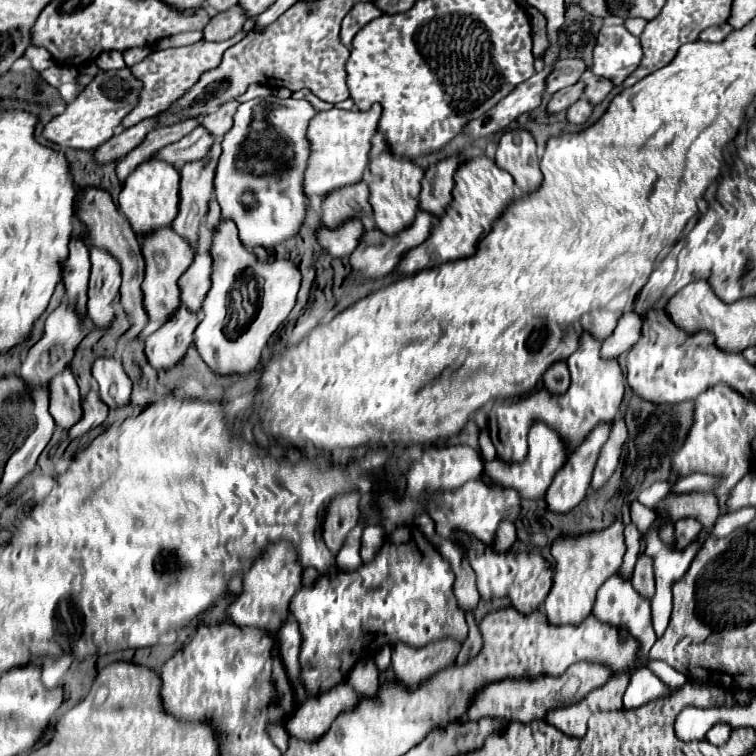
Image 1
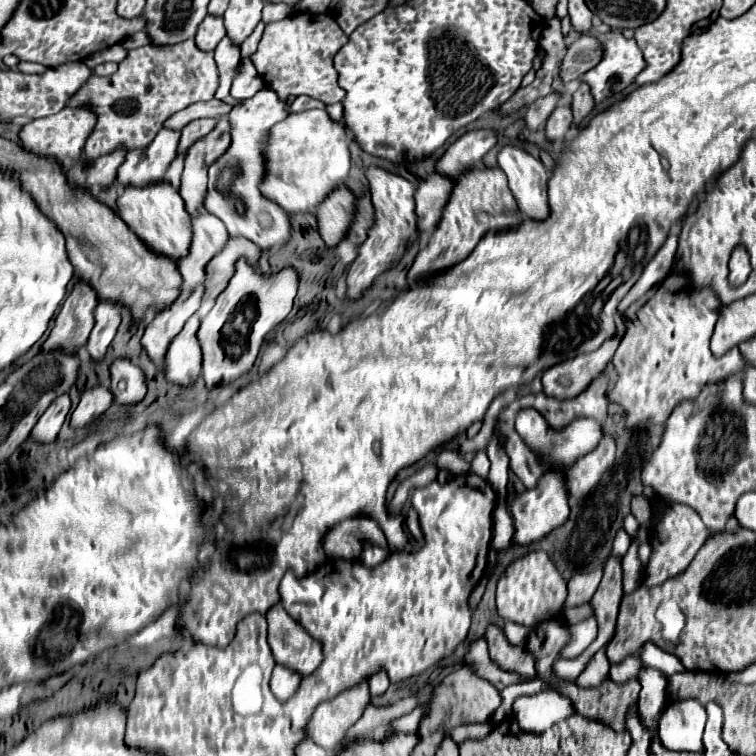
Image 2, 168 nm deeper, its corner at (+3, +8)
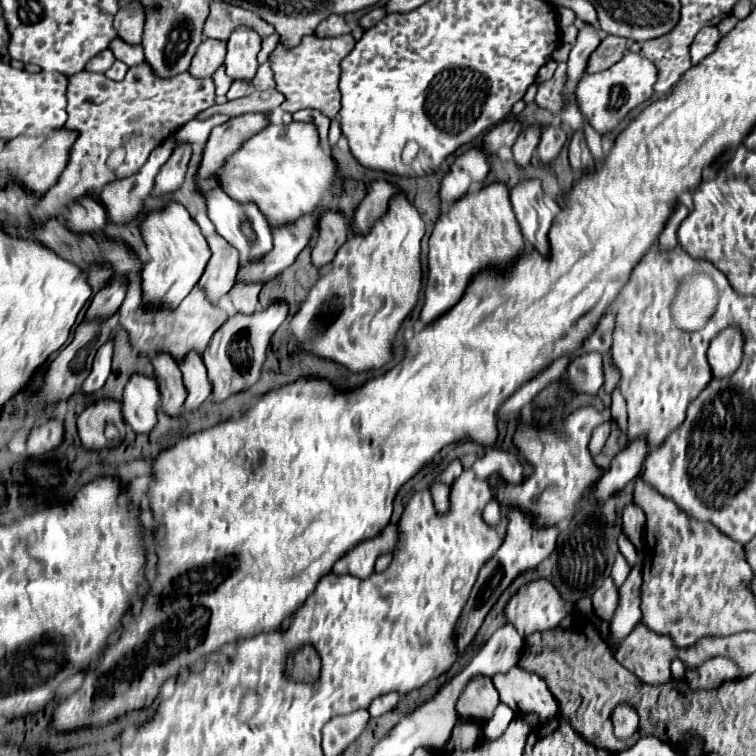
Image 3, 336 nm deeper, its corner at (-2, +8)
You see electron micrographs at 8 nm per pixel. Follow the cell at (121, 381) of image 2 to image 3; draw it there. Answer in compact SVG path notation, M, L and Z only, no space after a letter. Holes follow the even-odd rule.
M133 375L125 387L123 417L135 433L151 433L157 425L157 403L161 395L155 379Z

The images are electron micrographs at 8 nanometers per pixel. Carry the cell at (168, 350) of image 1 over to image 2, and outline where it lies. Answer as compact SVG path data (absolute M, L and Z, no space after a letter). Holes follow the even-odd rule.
M194 313L186 327L170 341L170 349L166 351L166 379L178 385L192 385L202 371L200 345L196 339L196 331L200 325L198 313Z

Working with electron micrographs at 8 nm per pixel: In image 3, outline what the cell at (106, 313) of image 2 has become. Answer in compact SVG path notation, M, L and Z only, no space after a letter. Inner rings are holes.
M107 341L97 351L97 357L95 357L93 369L91 369L91 375L81 385L81 393L83 395L91 395L91 393L99 391L105 385L105 381L109 377L109 371L111 371L111 353L113 353L113 341Z

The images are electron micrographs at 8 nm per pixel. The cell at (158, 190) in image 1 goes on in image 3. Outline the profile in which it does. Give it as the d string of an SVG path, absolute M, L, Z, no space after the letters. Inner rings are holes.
M169 203L167 209L151 213L141 223L141 235L151 255L151 263L147 263L141 273L143 307L177 309L179 301L183 301L183 297L197 285L211 257L207 241L181 203Z

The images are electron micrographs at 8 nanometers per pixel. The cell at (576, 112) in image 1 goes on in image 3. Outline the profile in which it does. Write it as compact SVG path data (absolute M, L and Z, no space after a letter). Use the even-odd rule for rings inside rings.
M553 125L545 127L543 133L541 133L541 141L537 145L539 161L543 165L551 163L559 155L559 151L561 151L561 147L563 147L565 141L567 141L567 135L565 135L565 131L561 127L553 127Z

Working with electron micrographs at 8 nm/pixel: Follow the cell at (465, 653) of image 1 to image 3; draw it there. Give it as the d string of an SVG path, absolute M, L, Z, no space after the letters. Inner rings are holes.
M605 579L603 585L595 591L595 595L591 595L593 611L601 621L611 621L611 617L617 609L617 601L619 601L619 593L611 579Z

